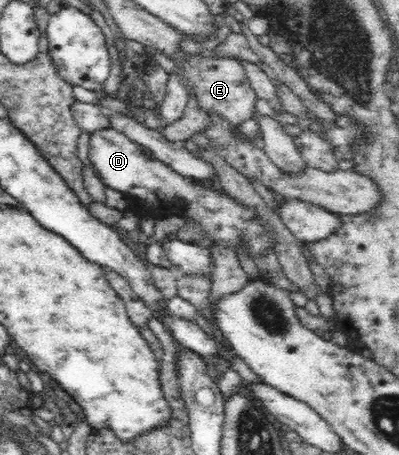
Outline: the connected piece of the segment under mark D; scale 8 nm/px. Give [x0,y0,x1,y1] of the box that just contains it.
[89,129,272,257]

